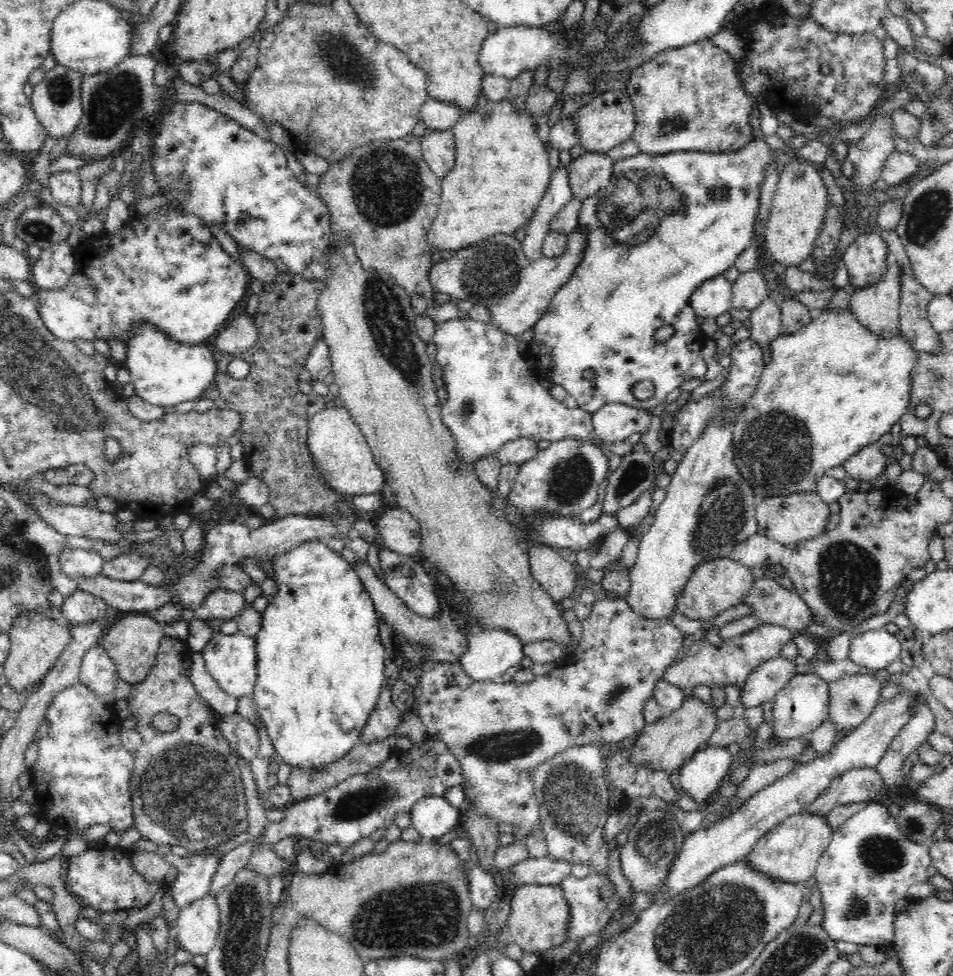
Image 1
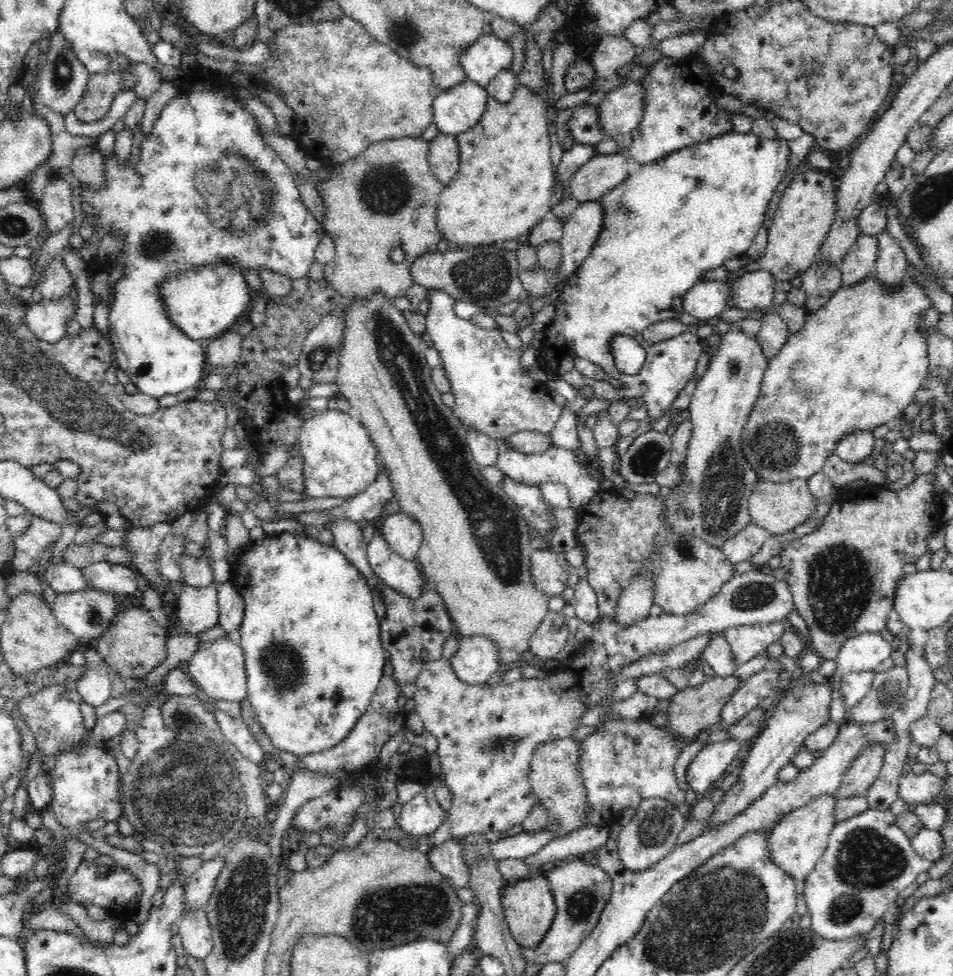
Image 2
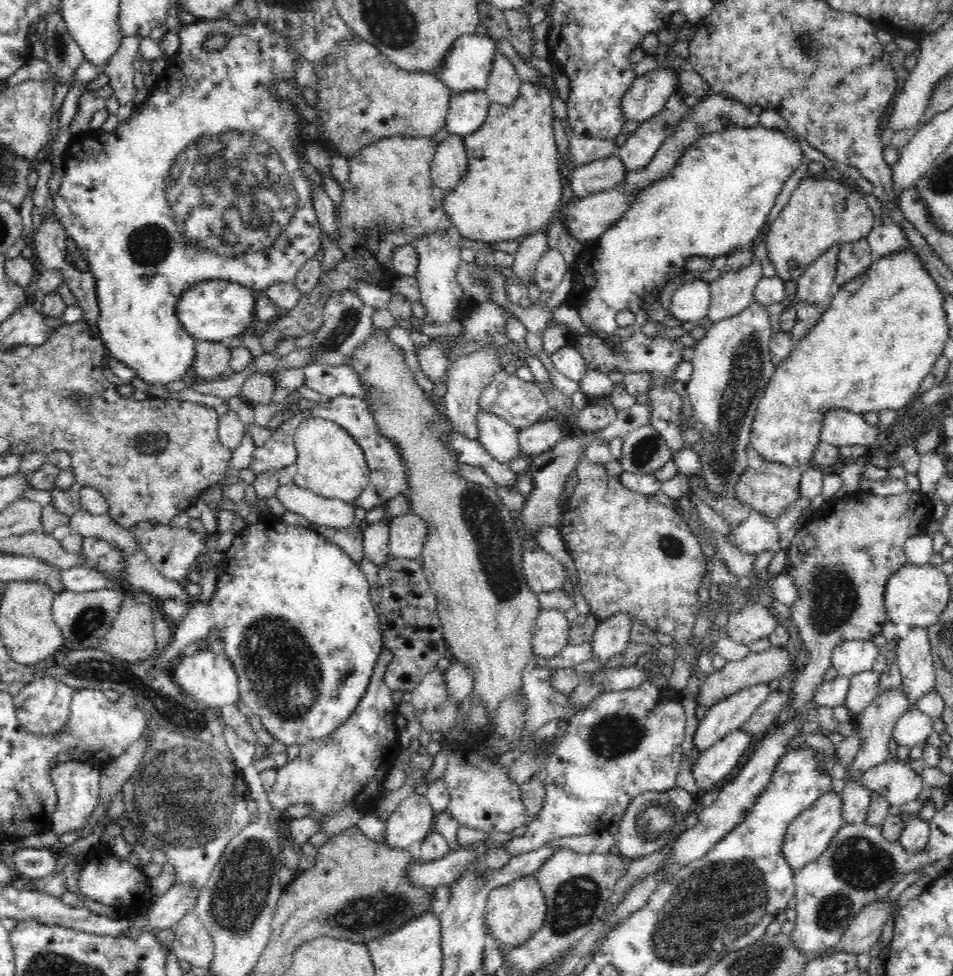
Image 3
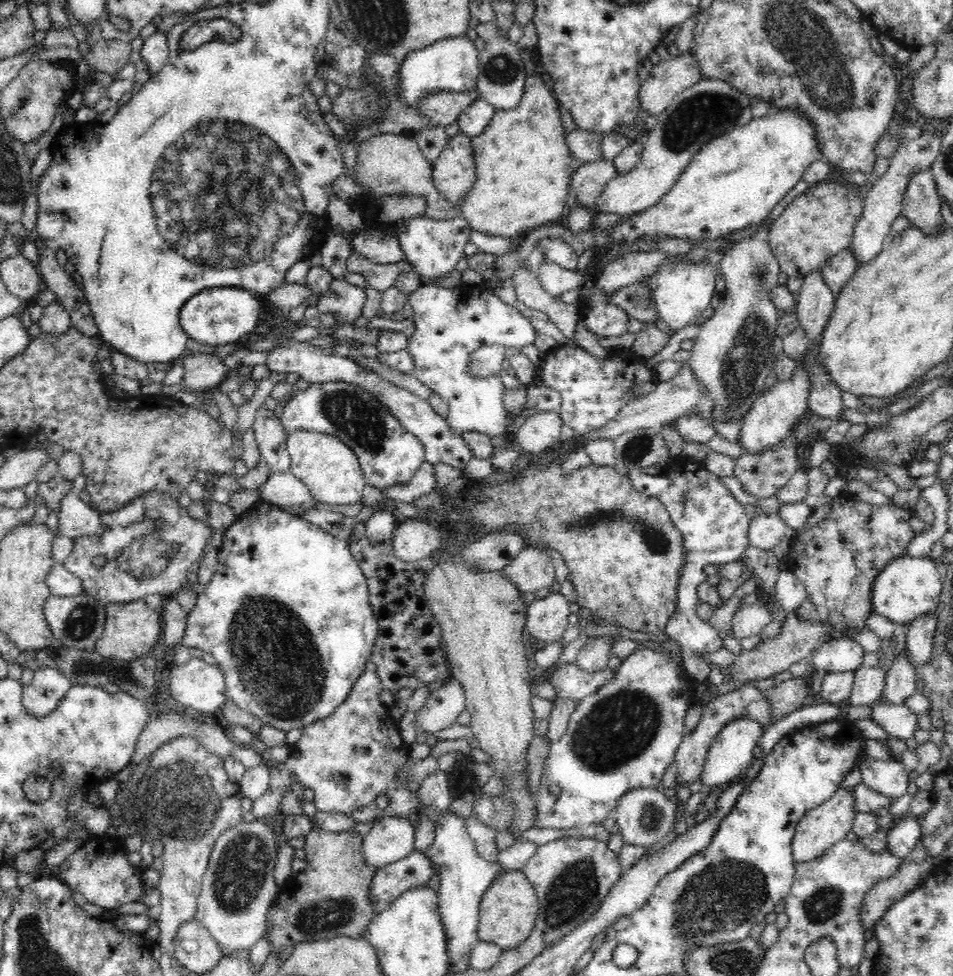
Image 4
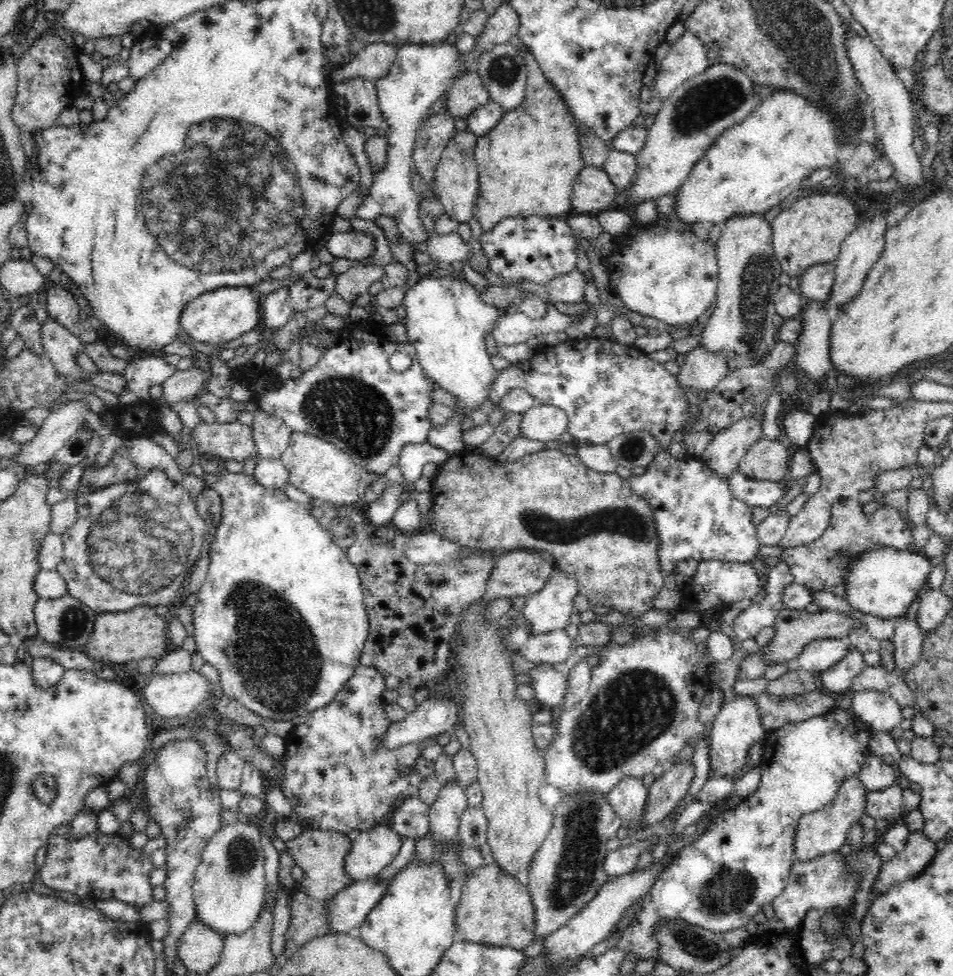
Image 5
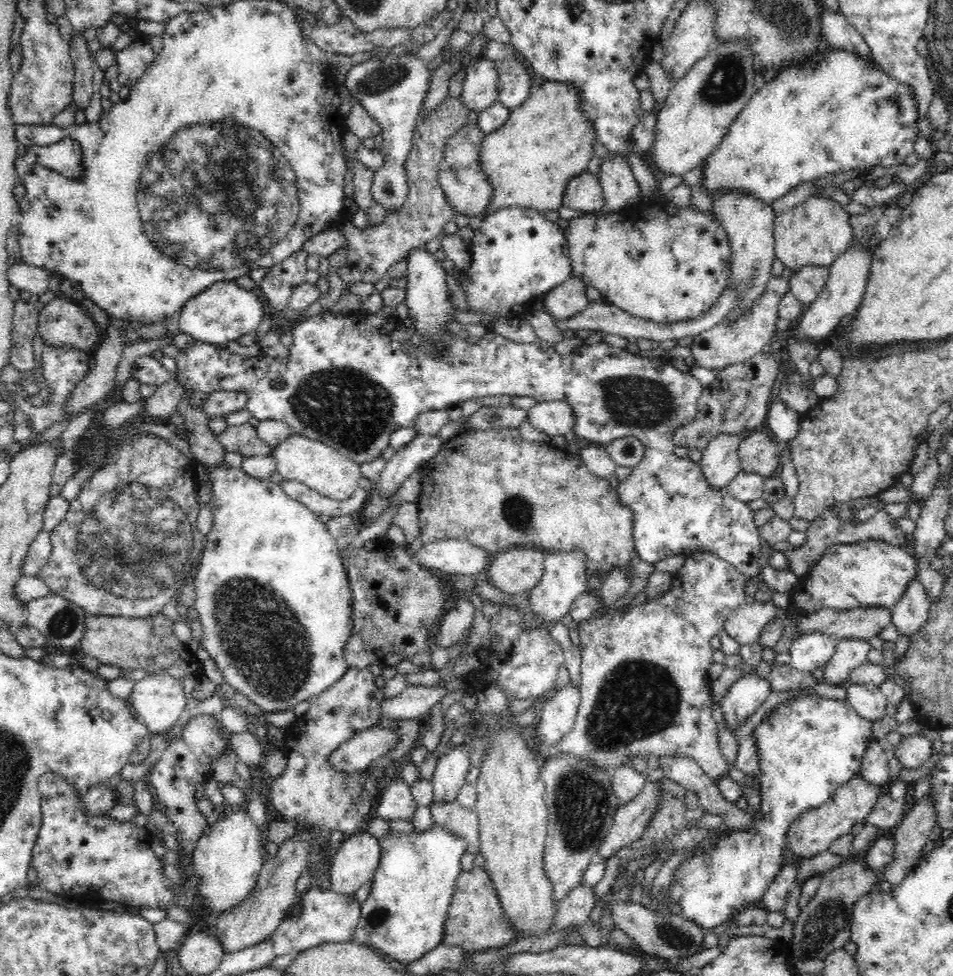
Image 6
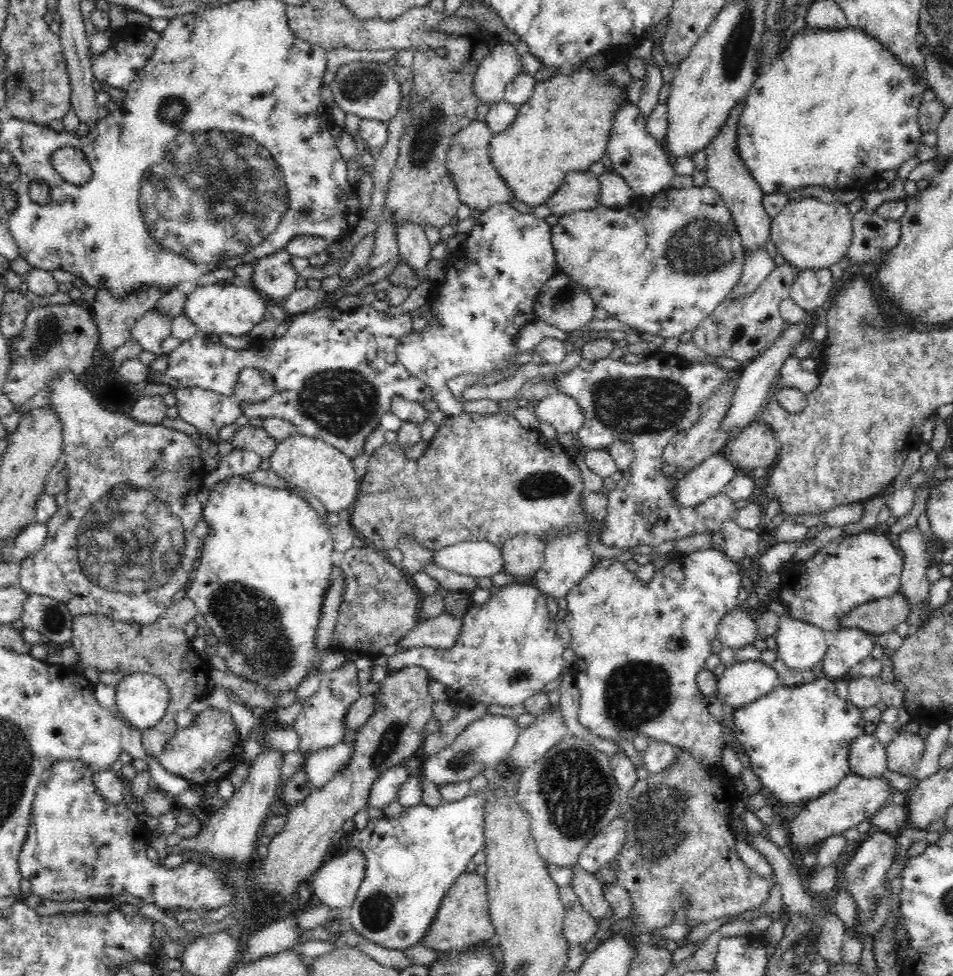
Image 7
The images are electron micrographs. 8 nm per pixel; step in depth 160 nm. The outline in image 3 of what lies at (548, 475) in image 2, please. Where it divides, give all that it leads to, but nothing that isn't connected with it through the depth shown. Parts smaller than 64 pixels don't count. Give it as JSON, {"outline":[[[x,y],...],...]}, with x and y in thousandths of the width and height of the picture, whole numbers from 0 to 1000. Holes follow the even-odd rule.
{"outline":[[[508,419],[499,423],[499,428],[502,451],[519,471],[530,476],[534,476],[535,472],[544,467],[555,471],[555,468],[547,463],[541,438],[520,423]]]}

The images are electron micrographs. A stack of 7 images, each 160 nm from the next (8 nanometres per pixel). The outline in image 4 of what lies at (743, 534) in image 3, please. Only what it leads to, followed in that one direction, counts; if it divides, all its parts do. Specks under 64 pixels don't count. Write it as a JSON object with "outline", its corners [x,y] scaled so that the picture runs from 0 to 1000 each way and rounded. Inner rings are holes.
{"outline":[[[800,526],[787,533],[785,541],[787,559],[800,564],[810,563],[818,556],[828,555],[835,549],[835,543],[828,540],[817,526]]]}

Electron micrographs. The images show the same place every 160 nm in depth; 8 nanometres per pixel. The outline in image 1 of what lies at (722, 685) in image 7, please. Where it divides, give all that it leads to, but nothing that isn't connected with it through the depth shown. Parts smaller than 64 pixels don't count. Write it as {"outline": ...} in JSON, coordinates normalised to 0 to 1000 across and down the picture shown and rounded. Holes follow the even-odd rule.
{"outline":[[[739,764],[715,785],[710,803],[730,823],[741,826],[747,820],[745,814],[763,798],[764,789],[771,783],[762,765]]]}

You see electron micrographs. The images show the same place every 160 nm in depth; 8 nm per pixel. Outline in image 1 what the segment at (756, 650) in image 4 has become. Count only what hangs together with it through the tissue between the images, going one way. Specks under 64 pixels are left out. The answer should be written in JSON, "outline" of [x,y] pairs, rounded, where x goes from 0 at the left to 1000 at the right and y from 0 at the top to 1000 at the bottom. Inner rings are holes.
{"outline":[[[727,713],[719,715],[718,723],[714,727],[698,732],[690,740],[676,746],[661,766],[661,780],[667,784],[680,784],[689,790],[699,790],[701,793],[709,788],[714,789],[720,780],[739,765],[739,760],[745,759],[752,748],[751,730],[750,723],[743,723]]]}

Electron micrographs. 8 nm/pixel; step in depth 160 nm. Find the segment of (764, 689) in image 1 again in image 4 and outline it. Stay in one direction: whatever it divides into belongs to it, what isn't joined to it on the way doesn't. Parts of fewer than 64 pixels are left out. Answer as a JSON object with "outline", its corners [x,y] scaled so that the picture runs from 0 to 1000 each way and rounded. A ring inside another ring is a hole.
{"outline":[[[781,701],[769,709],[749,715],[739,723],[738,733],[733,738],[735,742],[727,750],[720,752],[711,766],[711,770],[708,773],[706,784],[709,785],[709,801],[711,803],[715,801],[722,804],[727,799],[732,800],[735,798],[744,767],[749,762],[751,754],[758,750],[762,742],[766,742],[766,739],[772,738],[772,736],[785,736],[795,739],[800,745],[804,746],[813,740],[807,718],[795,705],[788,701]]]}

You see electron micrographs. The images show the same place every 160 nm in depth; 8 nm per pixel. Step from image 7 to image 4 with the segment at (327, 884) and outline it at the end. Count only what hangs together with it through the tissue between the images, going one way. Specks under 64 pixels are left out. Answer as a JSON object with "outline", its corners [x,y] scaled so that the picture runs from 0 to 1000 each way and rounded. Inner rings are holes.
{"outline":[[[433,836],[406,837],[397,840],[381,857],[382,881],[395,889],[418,883],[434,871],[435,841]]]}

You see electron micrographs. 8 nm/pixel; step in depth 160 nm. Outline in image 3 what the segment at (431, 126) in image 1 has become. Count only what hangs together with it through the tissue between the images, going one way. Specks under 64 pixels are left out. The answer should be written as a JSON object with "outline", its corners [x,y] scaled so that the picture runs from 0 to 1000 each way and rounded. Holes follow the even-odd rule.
{"outline":[[[508,92],[476,95],[466,130],[474,138],[491,139],[508,127],[514,108]]]}

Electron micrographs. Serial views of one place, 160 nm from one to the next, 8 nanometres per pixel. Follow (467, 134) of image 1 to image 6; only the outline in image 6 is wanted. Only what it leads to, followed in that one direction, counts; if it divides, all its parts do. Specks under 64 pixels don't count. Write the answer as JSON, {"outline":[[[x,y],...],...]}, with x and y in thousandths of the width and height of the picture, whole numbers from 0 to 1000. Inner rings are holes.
{"outline":[[[559,76],[556,98],[554,98],[554,100],[546,109],[536,112],[533,123],[518,135],[509,138],[505,148],[504,168],[506,169],[507,176],[510,177],[513,186],[518,193],[516,208],[513,209],[510,220],[516,219],[516,217],[520,217],[520,215],[532,212],[556,213],[567,216],[568,218],[573,215],[586,216],[591,211],[592,197],[595,197],[594,193],[596,193],[596,186],[600,184],[600,181],[607,180],[608,178],[616,175],[619,162],[624,159],[624,142],[623,130],[621,129],[621,126],[619,126],[619,122],[617,122],[615,116],[611,114],[611,108],[609,108],[609,99],[607,99],[607,93],[604,93],[604,89],[602,89],[600,85],[578,83]]]}

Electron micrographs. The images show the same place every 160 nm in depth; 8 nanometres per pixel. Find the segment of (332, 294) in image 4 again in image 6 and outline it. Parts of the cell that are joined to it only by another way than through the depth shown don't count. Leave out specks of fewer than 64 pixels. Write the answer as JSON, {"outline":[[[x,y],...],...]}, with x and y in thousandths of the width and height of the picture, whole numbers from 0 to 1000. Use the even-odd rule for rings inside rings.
{"outline":[[[470,97],[455,115],[443,123],[433,137],[432,152],[426,165],[426,180],[428,190],[431,190],[430,201],[422,213],[405,215],[405,223],[397,232],[387,232],[377,235],[367,225],[361,226],[356,236],[364,244],[365,267],[361,273],[355,274],[354,279],[359,288],[365,293],[371,289],[397,289],[416,268],[427,263],[427,259],[434,254],[446,251],[460,240],[464,239],[467,230],[476,225],[480,218],[472,208],[461,186],[460,178],[465,162],[468,147],[491,124],[494,113],[487,109],[484,99]]]}

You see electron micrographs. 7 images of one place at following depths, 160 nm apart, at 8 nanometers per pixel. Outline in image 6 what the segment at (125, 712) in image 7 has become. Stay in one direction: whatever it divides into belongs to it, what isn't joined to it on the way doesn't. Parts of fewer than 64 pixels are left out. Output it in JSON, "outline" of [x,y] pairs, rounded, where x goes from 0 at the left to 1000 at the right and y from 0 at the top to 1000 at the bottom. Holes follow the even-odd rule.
{"outline":[[[159,690],[141,700],[134,717],[142,734],[162,753],[173,751],[187,740],[196,715],[191,698]]]}

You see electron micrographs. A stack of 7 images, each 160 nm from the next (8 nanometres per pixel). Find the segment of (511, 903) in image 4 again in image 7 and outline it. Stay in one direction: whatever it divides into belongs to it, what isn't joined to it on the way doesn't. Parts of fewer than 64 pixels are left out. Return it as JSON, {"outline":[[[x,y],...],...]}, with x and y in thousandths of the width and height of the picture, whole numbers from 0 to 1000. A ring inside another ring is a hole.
{"outline":[[[487,893],[466,917],[453,947],[444,959],[443,968],[468,977],[469,975],[483,975],[483,973],[495,971],[497,967],[512,965],[519,958],[519,951],[513,936],[509,897]]]}

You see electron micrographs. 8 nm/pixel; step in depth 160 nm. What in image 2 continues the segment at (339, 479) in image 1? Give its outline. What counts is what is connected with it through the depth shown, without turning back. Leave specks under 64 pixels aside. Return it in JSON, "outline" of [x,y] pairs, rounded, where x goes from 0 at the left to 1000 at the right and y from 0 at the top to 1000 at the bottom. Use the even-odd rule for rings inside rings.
{"outline":[[[343,419],[318,432],[312,449],[319,469],[318,504],[324,510],[368,511],[390,496],[399,484],[399,468],[371,423]]]}

